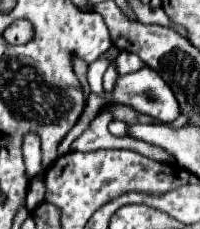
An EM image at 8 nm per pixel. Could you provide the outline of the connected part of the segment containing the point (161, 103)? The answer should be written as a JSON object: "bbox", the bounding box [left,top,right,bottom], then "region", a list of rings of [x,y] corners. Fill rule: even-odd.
{"bbox":[59,65,179,155],"region":[[[145,65],[145,67],[141,67],[139,71],[135,71],[135,73],[131,73],[131,75],[119,75],[117,81],[115,81],[115,89],[113,89],[111,93],[107,93],[107,91],[101,93],[101,95],[89,93],[85,115],[80,117],[76,125],[59,144],[59,155],[65,155],[65,151],[69,151],[71,143],[89,127],[91,119],[95,117],[95,113],[97,113],[103,105],[119,105],[119,103],[135,109],[137,113],[143,113],[143,115],[149,115],[149,117],[155,117],[155,119],[163,119],[163,121],[167,121],[167,123],[171,123],[173,119],[179,117],[179,107],[177,107],[177,99],[175,99],[173,91],[169,91],[169,85],[161,79],[161,75],[157,75],[157,71],[153,71],[151,67]]]}

